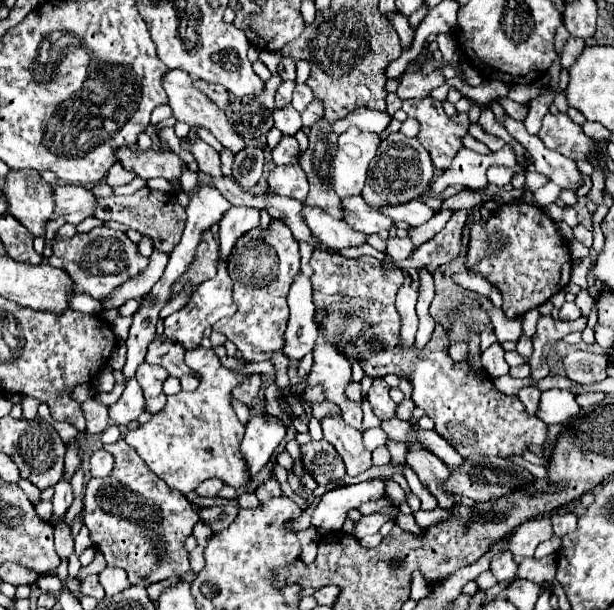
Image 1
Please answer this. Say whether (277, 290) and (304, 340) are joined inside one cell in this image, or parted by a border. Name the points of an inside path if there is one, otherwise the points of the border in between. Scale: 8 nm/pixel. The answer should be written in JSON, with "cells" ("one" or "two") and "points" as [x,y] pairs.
{"cells":"two","points":[[281,352],[285,348],[285,332],[289,321],[288,293],[294,277],[300,272]]}

